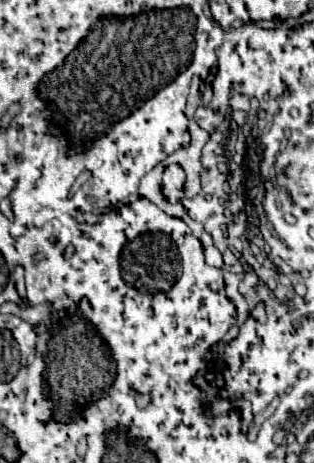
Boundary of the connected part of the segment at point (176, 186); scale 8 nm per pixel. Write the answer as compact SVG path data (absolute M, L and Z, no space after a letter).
M179 164L165 167L162 175L161 192L169 201L180 201L183 196L185 172Z

